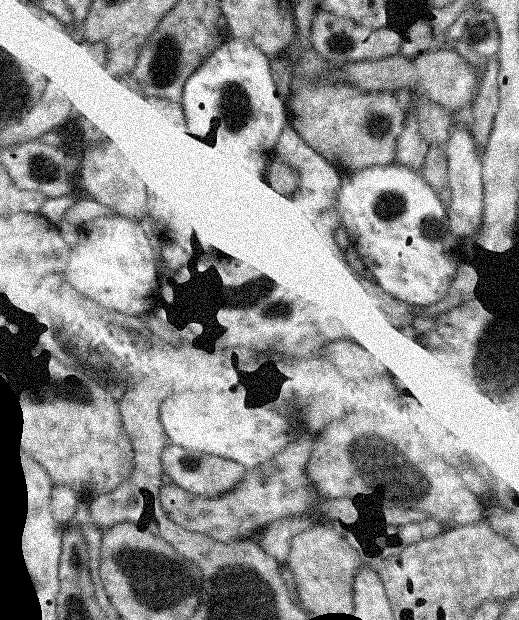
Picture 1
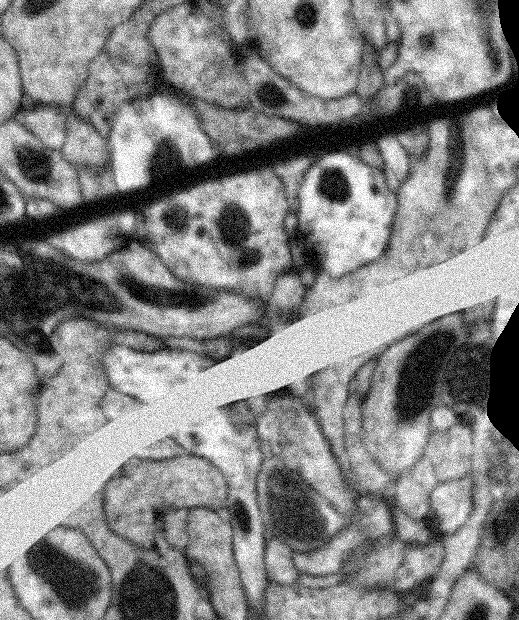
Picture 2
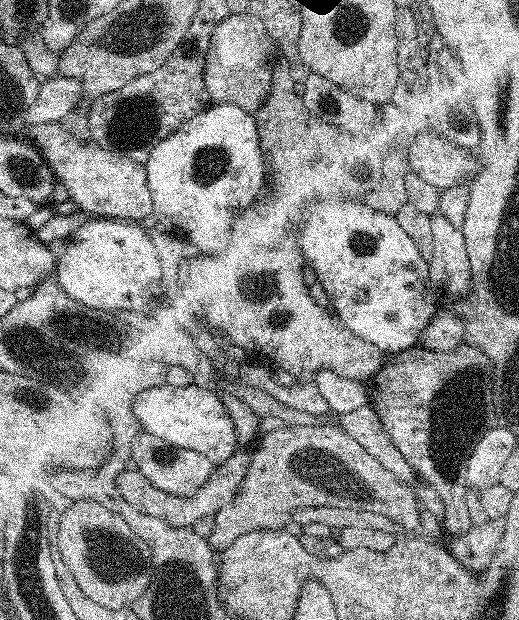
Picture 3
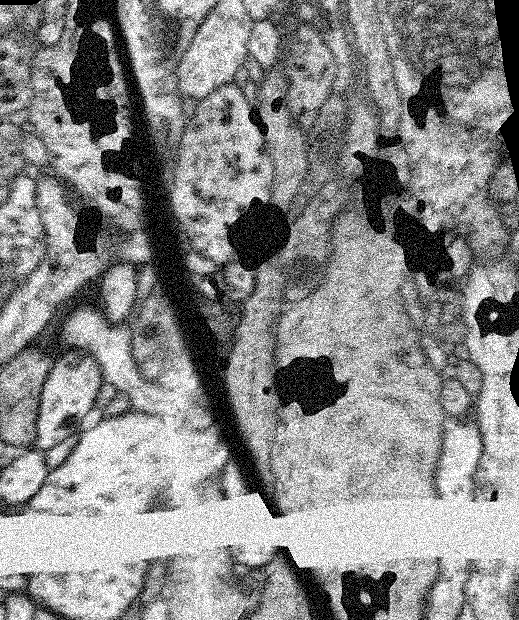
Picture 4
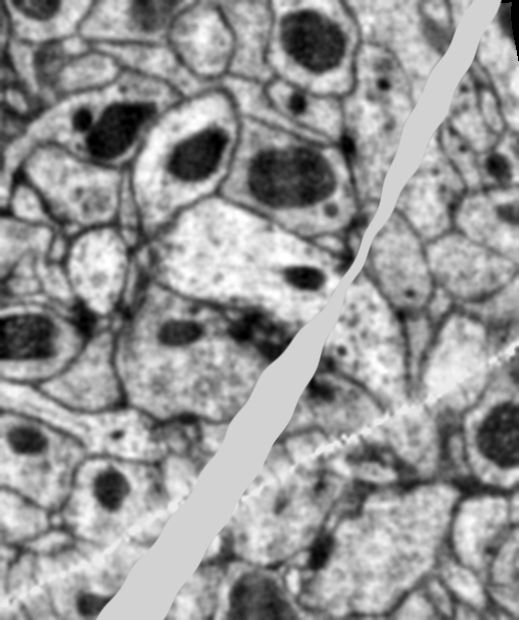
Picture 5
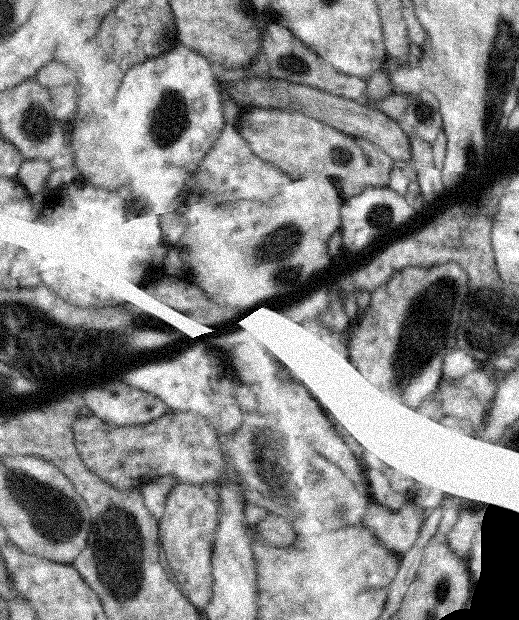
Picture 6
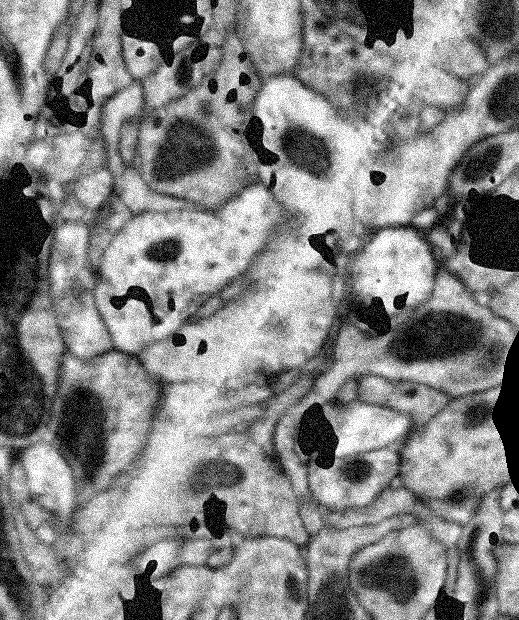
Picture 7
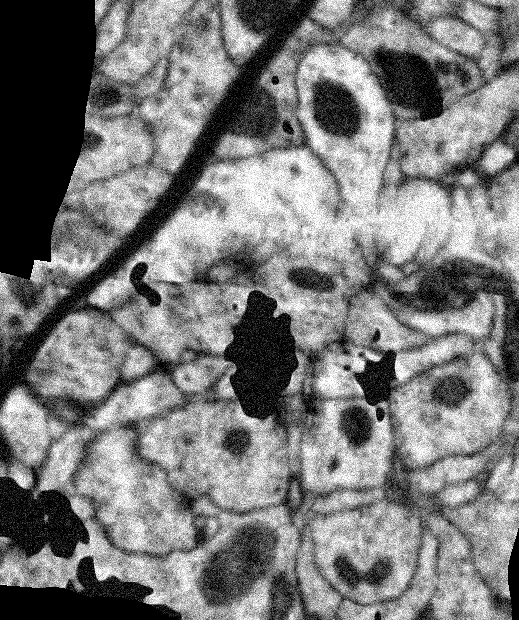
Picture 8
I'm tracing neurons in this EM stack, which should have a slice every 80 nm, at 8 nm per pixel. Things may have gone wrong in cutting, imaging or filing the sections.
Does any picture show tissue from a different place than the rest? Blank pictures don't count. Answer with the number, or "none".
4

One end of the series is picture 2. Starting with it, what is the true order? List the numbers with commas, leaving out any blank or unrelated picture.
2, 6, 1, 3, 7, 8, 5

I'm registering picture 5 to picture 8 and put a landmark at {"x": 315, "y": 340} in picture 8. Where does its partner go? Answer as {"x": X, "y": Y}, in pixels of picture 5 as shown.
{"x": 152, "y": 401}

